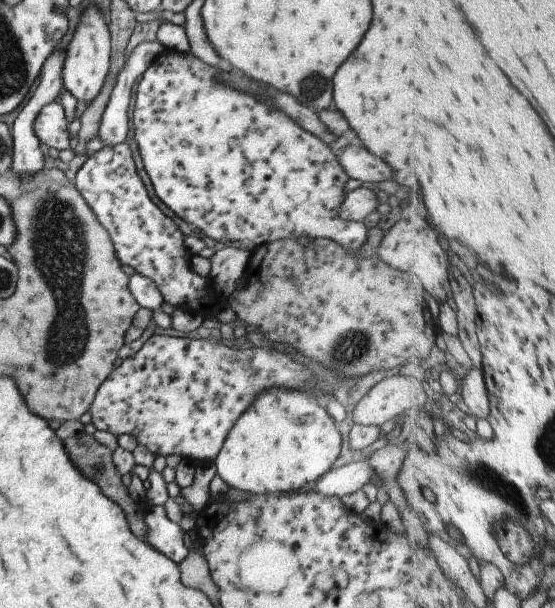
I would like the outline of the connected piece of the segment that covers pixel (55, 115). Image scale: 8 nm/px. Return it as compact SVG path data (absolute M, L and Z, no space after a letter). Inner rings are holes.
M59 100L49 103L42 108L33 125L38 141L58 151L70 147L69 123L64 112L65 107Z

